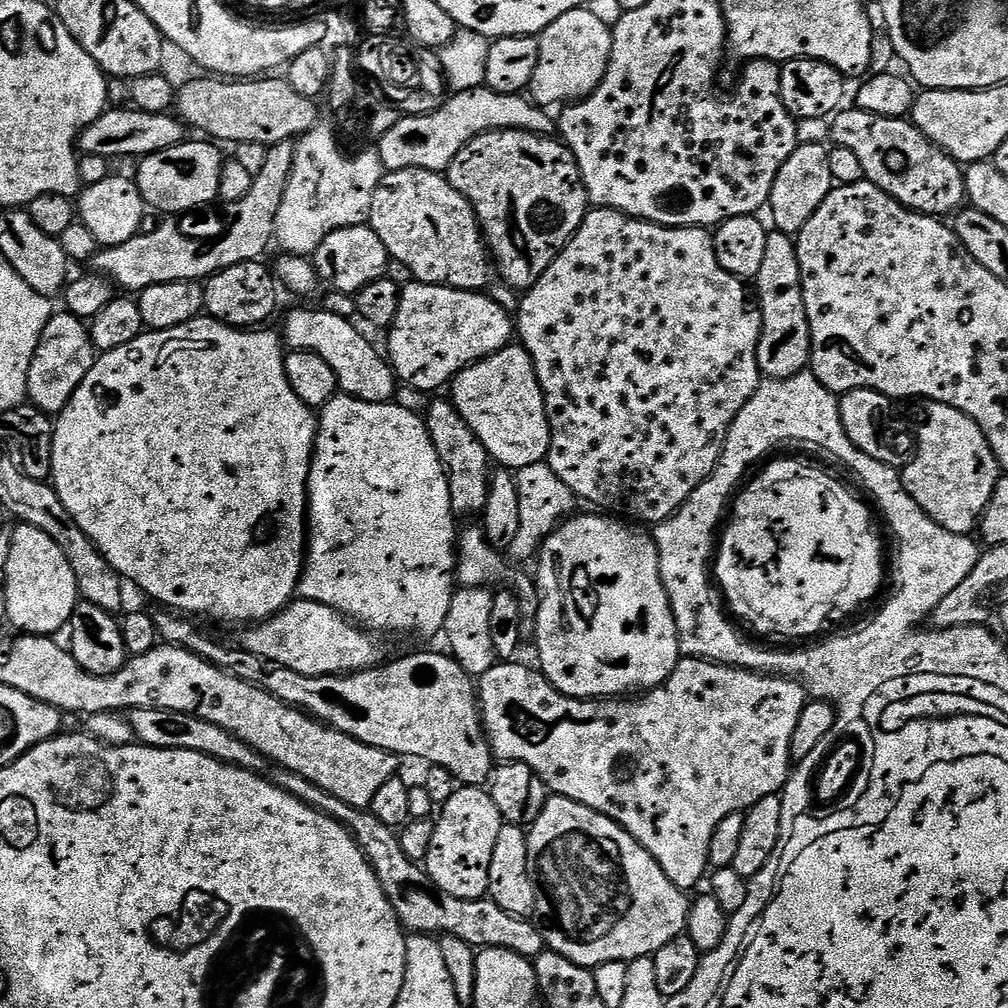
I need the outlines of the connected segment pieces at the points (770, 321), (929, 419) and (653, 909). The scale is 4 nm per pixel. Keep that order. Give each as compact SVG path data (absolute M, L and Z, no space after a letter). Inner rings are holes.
M769 231L762 270L754 281L762 314L762 330L758 342L758 366L761 377L785 380L805 371L812 359L810 322L806 318L806 302L802 298L802 274L798 270L796 242L785 232Z
M923 401L924 425L915 433L916 455L902 469L904 489L938 526L959 536L977 531L1002 469L979 426L949 404Z
M552 794L549 795L542 814L538 814L538 818L527 829L527 833L528 864L532 868L532 879L536 881L537 889L542 890L543 895L544 892L548 895L548 900L544 900L544 898L537 899L536 910L539 919L544 919L544 924L542 923L544 942L551 951L562 954L567 960L574 962L578 966L594 970L597 966L606 962L618 962L619 960L627 962L637 960L643 956L653 957L672 939L678 939L680 936L685 935L690 907L689 897L684 897L687 895L678 886L674 886L674 882L670 882L670 878L666 878L662 866L658 866L656 859L638 841L625 828L620 828L610 818L606 818L570 798Z

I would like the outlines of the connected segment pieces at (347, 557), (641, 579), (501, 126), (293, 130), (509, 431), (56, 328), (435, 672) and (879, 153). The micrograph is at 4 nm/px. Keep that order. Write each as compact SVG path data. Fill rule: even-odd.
M337 394L318 412L316 449L312 452L312 465L308 468L308 518L306 521L306 559L304 573L300 575L299 595L305 600L322 602L338 610L349 620L371 630L380 632L413 632L416 636L432 636L443 633L444 623L450 613L451 598L457 587L456 549L458 547L457 517L452 511L448 474L440 460L438 450L428 433L425 417L397 402L371 404L353 396Z
M573 514L546 537L538 549L538 561L540 565L534 571L534 583L538 603L534 609L536 615L536 652L540 655L539 671L554 685L563 696L575 696L577 698L620 698L625 694L632 694L635 688L639 690L651 690L657 688L676 669L682 657L680 655L680 643L678 642L678 630L674 622L674 614L670 606L670 598L666 594L666 586L660 573L660 555L655 539L648 536L639 527L625 522L620 518L613 518L608 514L592 514L596 516L579 516Z
M487 86L452 92L439 108L424 116L404 116L379 137L380 161L389 172L407 168L425 168L443 173L450 162L475 136L498 130L522 130L539 136L552 136L558 124L551 111L533 102L524 94L502 94Z
M204 79L208 80L192 80L189 84L179 85L174 112L189 129L197 128L200 131L197 133L213 141L229 140L232 144L271 146L287 140L295 141L318 123L317 101L298 94L298 90L294 90L287 79Z
M519 343L498 350L485 360L464 368L453 378L450 399L462 418L474 430L478 442L501 469L519 470L543 464L550 450L550 426L544 395L530 354Z
M67 310L53 314L46 322L46 330L42 330L38 350L34 350L34 358L30 362L27 399L32 407L49 414L59 414L70 402L74 390L82 386L82 378L90 374L97 355L92 346L89 325L81 317Z
M160 610L154 619L156 635L163 643L190 650L226 674L256 684L274 698L366 746L381 748L397 758L413 756L425 760L425 765L450 770L464 786L484 786L492 779L494 753L480 715L478 688L451 654L416 652L393 664L388 662L346 676L307 676L280 668L242 647L227 648L211 640L191 624L187 615Z
M848 107L831 117L830 140L835 147L851 150L857 156L871 184L923 216L948 218L961 211L966 193L964 168L957 161L927 140L911 119L895 120Z

